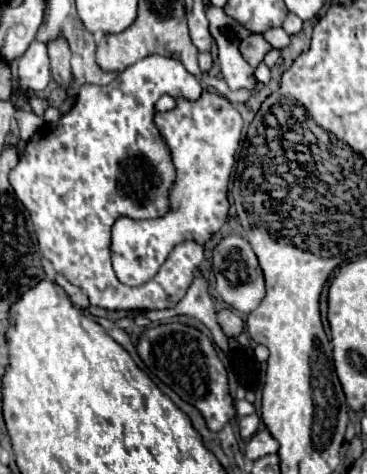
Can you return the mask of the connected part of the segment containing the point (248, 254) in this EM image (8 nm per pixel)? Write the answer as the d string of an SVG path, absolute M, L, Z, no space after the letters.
M230 235L230 237L222 239L222 241L230 241L230 245L240 251L242 261L246 263L248 281L246 283L232 283L232 285L238 285L238 287L222 287L222 277L216 277L216 291L236 311L252 313L266 295L262 269L258 265L258 259L256 259L256 255L254 255L254 251L252 251L252 247L250 247L250 243L246 239L242 239L238 235Z

